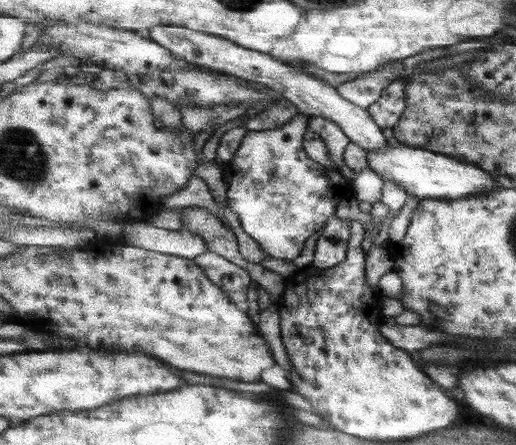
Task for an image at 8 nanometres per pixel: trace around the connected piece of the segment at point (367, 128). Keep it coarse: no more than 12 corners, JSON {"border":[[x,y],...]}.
{"border":[[187,26],[152,37],[179,59],[264,83],[300,115],[338,123],[371,153],[387,135],[369,110],[267,53]]}

